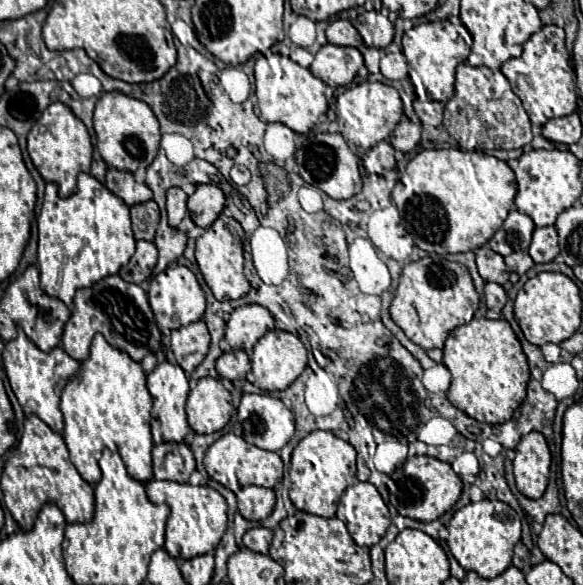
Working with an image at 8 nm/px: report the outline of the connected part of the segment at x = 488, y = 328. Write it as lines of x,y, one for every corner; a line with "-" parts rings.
477,319
453,329
443,347
443,363
451,371
449,401
469,417
485,423
505,423
523,403
529,383
529,365
521,341
505,319

